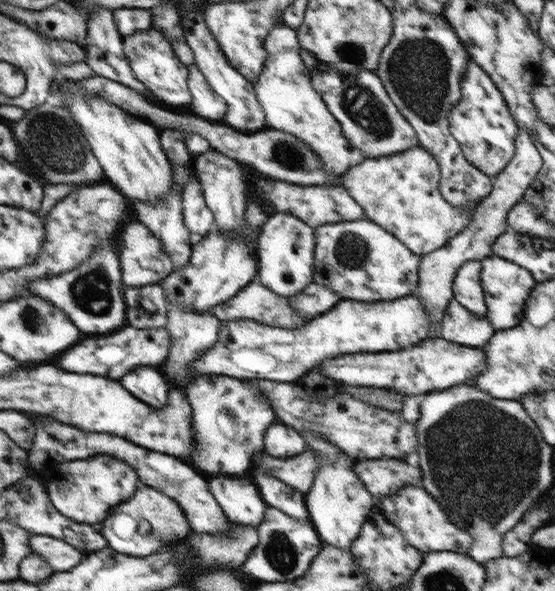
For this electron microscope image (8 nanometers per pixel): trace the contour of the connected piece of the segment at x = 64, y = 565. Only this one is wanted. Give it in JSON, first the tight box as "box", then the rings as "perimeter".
{"box":[32,535,87,573],"perimeter":[[[35,535],[32,538],[32,549],[53,564],[56,573],[74,570],[84,562],[87,555],[65,539],[45,535]]]}

